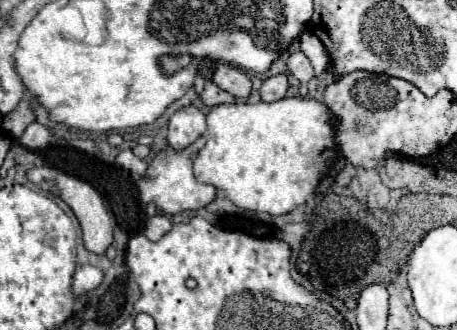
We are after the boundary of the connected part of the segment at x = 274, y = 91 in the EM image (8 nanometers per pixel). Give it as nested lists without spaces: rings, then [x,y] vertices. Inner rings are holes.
[[[275,75],[275,77],[269,77],[263,81],[261,89],[259,89],[259,95],[263,101],[279,101],[285,97],[289,89],[289,83],[287,83],[287,77],[285,75]]]

